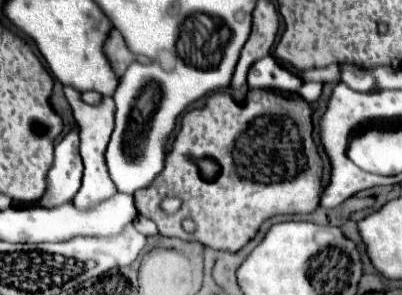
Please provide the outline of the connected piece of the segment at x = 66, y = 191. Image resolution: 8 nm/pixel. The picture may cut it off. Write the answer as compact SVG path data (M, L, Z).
M78 128L70 130L54 148L54 166L48 172L48 190L40 198L40 206L52 208L76 196L82 182L82 158L78 154Z

